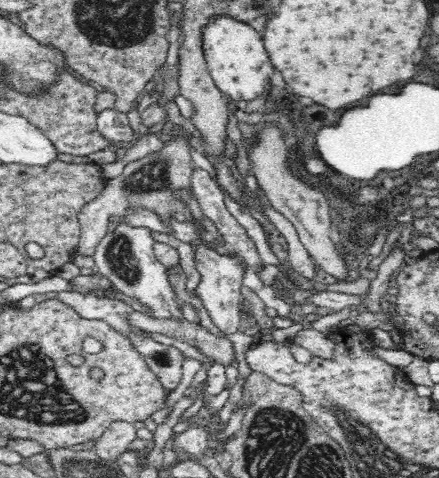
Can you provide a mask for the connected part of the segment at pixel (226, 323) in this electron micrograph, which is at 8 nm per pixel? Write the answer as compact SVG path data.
M202 207L201 210L202 218L200 218L200 220L194 220L194 218L185 219L179 216L179 219L183 224L186 223L186 225L193 230L193 234L195 234L193 242L190 243L190 245L194 250L194 264L201 274L201 281L196 288L196 295L202 299L204 308L208 311L213 323L217 326L219 331L223 334L232 334L233 332L236 332L238 326L240 326L240 305L244 300L241 288L244 282L249 281L251 267L245 263L245 260L243 260L237 252L231 252L226 249L228 247L226 237L220 233L218 225L212 221L212 218L208 217L208 215L203 212L204 209L202 209Z

